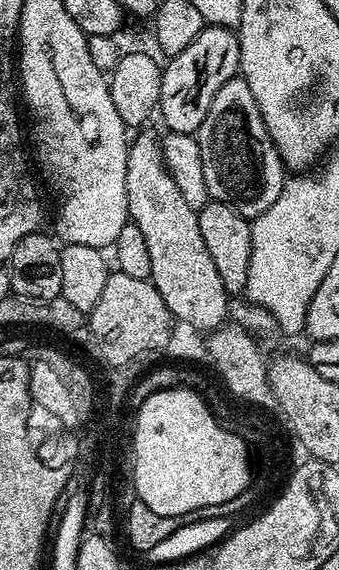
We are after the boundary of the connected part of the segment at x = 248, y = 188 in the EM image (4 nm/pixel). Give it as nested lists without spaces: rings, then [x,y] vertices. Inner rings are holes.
[[[235,75],[216,91],[216,99],[212,99],[212,107],[208,107],[208,115],[204,115],[204,123],[200,123],[197,131],[200,159],[204,163],[204,183],[208,183],[211,198],[225,205],[231,205],[241,217],[253,219],[280,199],[282,188],[288,180],[288,170],[282,164],[280,155],[272,143],[266,130],[264,119],[260,115],[260,107],[256,99],[252,99],[252,87],[240,75]]]

